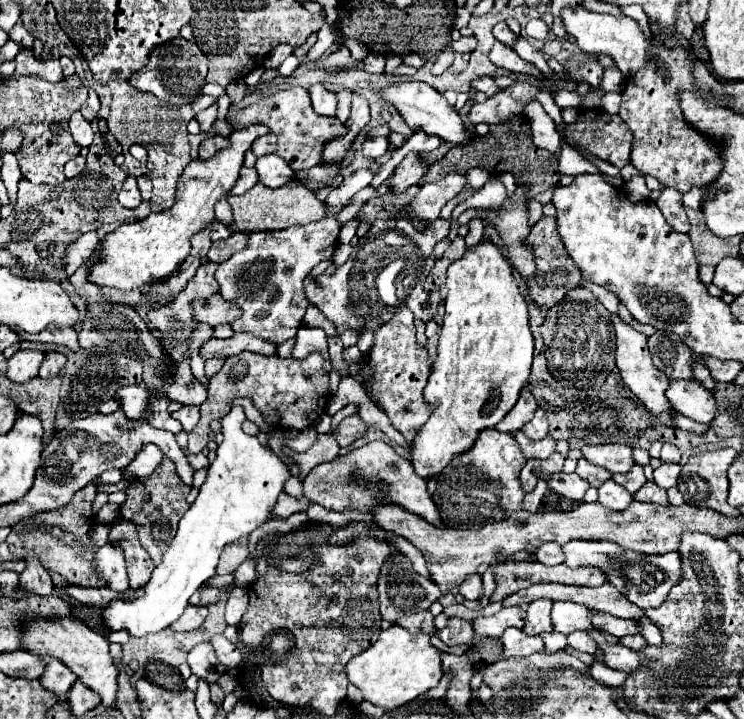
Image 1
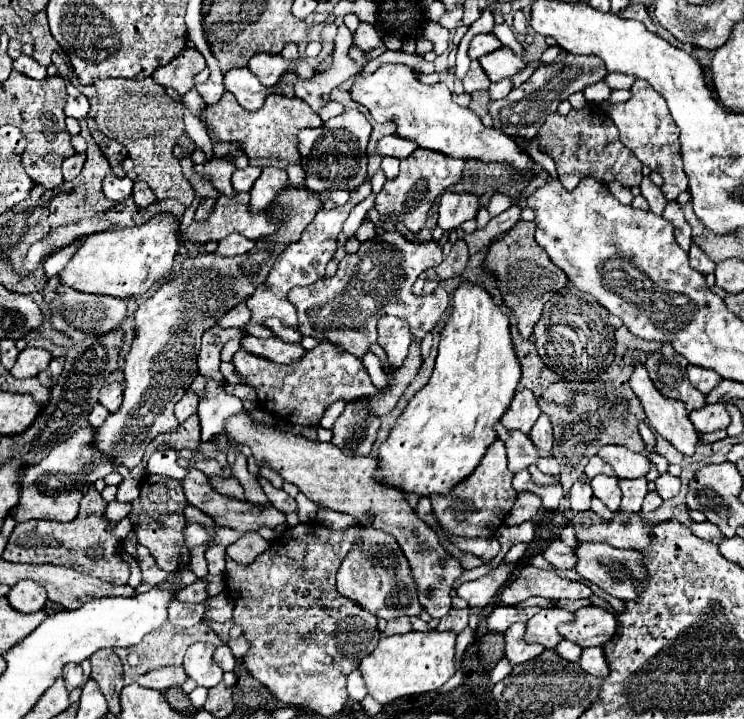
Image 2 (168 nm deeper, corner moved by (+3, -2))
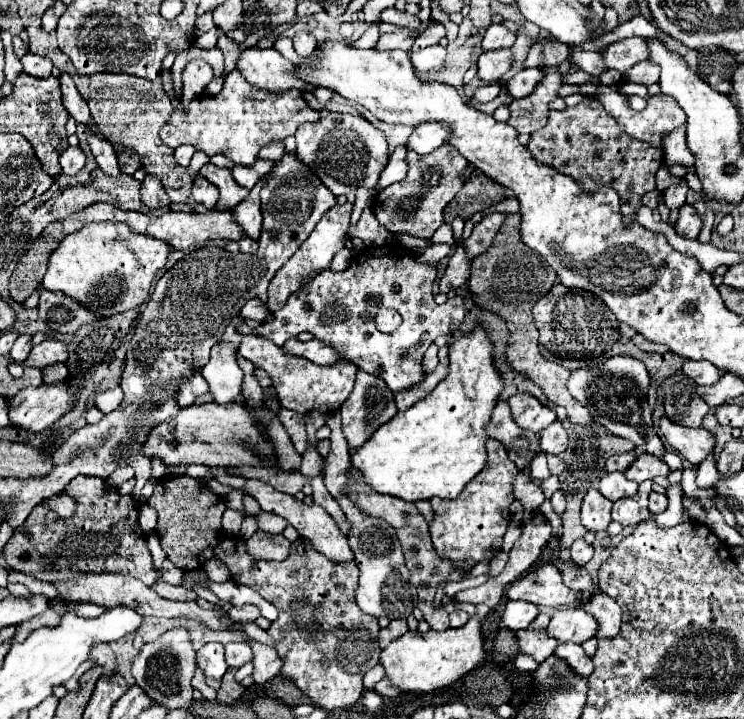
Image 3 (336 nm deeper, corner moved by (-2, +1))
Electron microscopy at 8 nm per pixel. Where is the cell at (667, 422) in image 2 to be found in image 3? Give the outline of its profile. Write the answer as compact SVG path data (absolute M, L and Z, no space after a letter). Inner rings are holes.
M662 417L660 429L670 447L676 449L678 455L688 459L694 467L698 467L714 451L716 439L706 429L686 429L678 423L672 423L668 417Z

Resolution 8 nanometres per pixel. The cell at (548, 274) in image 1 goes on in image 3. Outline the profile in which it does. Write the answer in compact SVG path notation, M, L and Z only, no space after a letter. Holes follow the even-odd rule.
M508 213L492 245L482 255L472 259L468 291L472 293L472 299L478 307L492 311L506 321L510 331L508 347L504 351L508 367L532 379L532 383L536 383L542 389L548 401L562 405L568 411L570 423L590 425L592 417L588 415L584 405L580 405L574 397L570 397L566 389L566 379L570 371L554 361L548 361L540 353L538 329L534 327L534 319L532 319L532 305L540 297L544 297L544 293L550 291L550 287L556 283L556 273L550 269L550 265L546 265L546 261L538 253L534 253L522 243L518 229L520 229L520 213Z

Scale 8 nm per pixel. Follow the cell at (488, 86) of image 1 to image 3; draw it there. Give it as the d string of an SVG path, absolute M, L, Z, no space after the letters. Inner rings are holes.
M522 69L508 81L508 91L514 99L528 97L530 93L534 93L538 81L542 81L540 69Z

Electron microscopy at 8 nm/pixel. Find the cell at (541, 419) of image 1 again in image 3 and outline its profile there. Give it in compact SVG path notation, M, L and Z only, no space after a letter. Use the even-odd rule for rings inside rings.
M554 421L552 425L548 425L542 433L540 439L540 451L542 453L550 453L550 455L560 455L566 451L568 447L568 435L562 427L560 421Z

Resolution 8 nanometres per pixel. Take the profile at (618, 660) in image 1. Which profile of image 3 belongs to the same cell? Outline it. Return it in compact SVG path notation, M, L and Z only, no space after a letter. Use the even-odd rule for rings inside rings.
M560 643L554 649L554 655L562 661L566 661L566 665L570 667L570 671L578 673L580 677L590 677L594 665L592 659L588 655L584 655L584 649L576 643Z

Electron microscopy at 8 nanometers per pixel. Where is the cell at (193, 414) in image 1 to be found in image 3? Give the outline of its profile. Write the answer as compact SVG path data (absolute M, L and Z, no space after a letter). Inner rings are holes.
M194 373L190 379L182 377L182 383L176 393L176 401L180 407L186 407L186 405L192 405L196 401L196 397L200 397L206 391L208 391L206 379L200 373Z

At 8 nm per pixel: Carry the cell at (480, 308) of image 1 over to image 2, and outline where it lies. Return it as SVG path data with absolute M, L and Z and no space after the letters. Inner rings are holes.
M463 280L453 294L447 324L441 330L437 360L429 382L413 396L403 416L393 426L389 438L379 448L377 480L419 496L447 494L451 486L467 478L481 462L487 446L495 440L495 424L509 408L521 380L521 364L509 332L509 314L493 300L483 284Z

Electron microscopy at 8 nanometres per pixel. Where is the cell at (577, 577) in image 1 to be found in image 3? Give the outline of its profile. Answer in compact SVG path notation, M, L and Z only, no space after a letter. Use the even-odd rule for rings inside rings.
M542 565L508 587L508 599L528 601L544 607L562 607L574 603L580 593L562 583L562 573L554 565Z

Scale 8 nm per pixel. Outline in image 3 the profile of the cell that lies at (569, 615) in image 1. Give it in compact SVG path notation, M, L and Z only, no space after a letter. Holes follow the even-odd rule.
M594 593L588 601L588 605L584 605L584 611L594 615L600 629L596 633L598 639L602 637L614 637L620 631L620 623L622 623L622 609L620 605L610 599L610 595L606 593Z

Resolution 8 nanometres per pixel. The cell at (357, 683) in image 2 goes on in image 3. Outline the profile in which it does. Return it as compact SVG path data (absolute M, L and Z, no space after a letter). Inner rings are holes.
M378 663L376 667L372 667L372 669L364 675L364 687L366 687L366 689L372 689L382 677L384 677L384 669L382 669L382 665Z

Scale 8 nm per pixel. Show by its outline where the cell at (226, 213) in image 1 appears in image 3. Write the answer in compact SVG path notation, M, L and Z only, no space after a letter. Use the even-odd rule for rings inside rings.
M192 59L184 73L182 73L182 83L184 83L184 101L182 101L182 107L187 111L188 101L196 95L200 95L204 91L204 87L214 79L214 73L212 73L212 67L202 61L202 59Z

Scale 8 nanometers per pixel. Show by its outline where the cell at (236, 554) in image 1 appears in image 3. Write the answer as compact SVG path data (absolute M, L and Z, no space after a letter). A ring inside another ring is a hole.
M256 531L248 541L248 553L254 559L284 561L290 555L290 541L284 535L270 535L266 531Z

